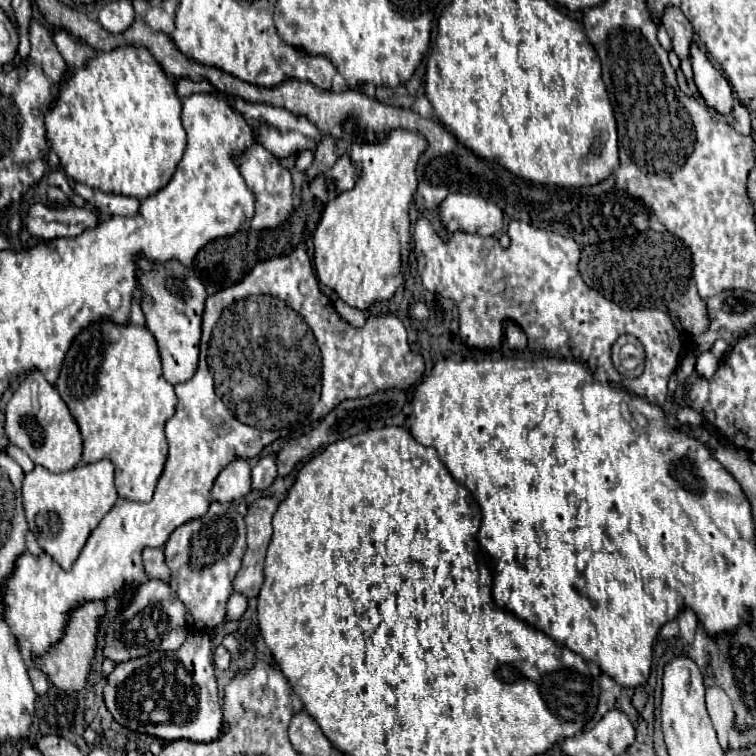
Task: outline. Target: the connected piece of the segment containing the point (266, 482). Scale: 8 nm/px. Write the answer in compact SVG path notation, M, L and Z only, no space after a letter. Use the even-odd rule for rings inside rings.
M263 456L251 468L251 488L253 490L265 490L265 488L269 488L275 478L277 478L277 464L275 464L273 456Z

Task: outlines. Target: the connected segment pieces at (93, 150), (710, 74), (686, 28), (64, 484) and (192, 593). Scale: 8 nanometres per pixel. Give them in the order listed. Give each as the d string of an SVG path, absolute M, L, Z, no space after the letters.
M55 30L53 42L57 50L63 52L69 76L63 78L59 96L45 114L45 130L67 176L91 188L139 200L159 192L171 180L185 150L185 130L181 126L182 101L177 100L173 92L171 78L153 60L147 48L125 46L113 52L101 52L93 50L89 44L73 40L67 30Z
M695 44L691 48L691 64L695 72L695 84L707 106L717 110L719 114L731 114L733 108L731 84L727 82L723 72L719 72Z
M669 6L663 14L663 22L661 22L673 42L673 50L677 52L677 56L683 60L683 58L689 58L689 48L693 44L693 26L691 22L683 16L683 12L679 8L673 8Z
M109 460L79 464L73 470L61 474L49 472L43 466L35 466L25 474L23 482L23 504L29 530L35 534L43 552L49 554L63 570L71 570L91 530L113 508L117 498L113 464Z
M211 502L205 516L179 526L167 540L163 554L171 570L169 586L185 606L187 628L197 632L213 630L225 620L225 604L233 592L233 576L245 554L245 520L233 506Z

